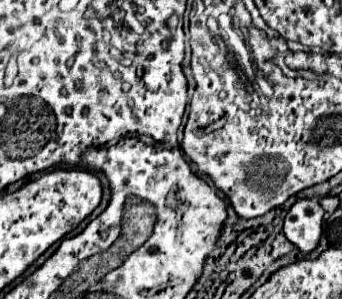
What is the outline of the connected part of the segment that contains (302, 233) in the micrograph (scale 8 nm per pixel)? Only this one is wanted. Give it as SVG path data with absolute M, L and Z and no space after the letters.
M299 198L285 216L285 236L301 252L311 252L319 238L323 226L323 208L317 198Z

